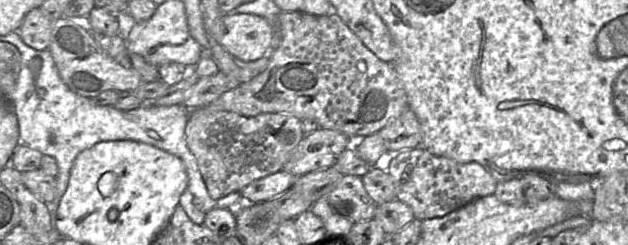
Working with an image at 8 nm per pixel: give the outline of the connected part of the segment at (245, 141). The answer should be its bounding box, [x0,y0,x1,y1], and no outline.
[185,106,306,199]

